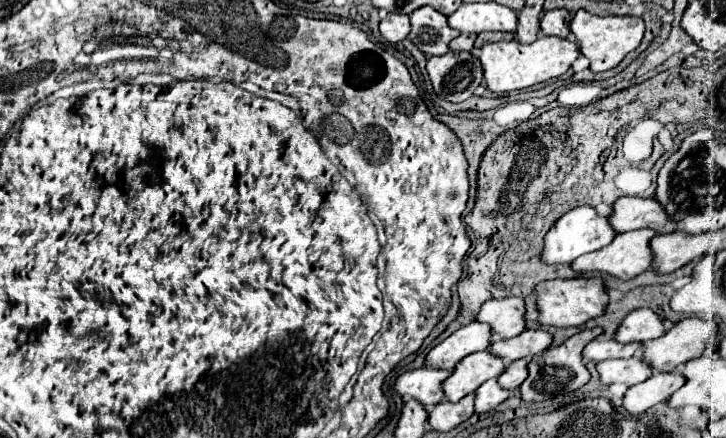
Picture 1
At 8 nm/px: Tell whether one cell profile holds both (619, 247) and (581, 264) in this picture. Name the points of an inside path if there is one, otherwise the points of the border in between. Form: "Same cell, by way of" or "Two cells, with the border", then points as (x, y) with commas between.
Same cell, by way of (600, 257)

